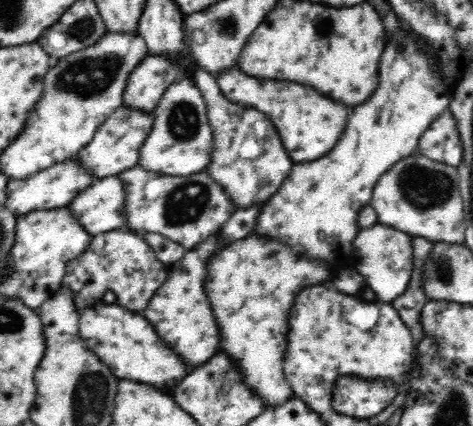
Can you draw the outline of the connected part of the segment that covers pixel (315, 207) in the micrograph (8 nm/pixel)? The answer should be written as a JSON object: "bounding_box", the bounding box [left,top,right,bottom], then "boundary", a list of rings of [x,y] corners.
{"bounding_box":[257,25,451,261],"boundary":[[[408,25],[399,27],[399,30],[387,37],[378,63],[378,82],[375,89],[365,103],[350,110],[351,119],[347,125],[347,133],[343,133],[343,139],[339,139],[339,143],[326,153],[325,157],[315,159],[311,163],[299,163],[293,167],[291,183],[287,177],[281,187],[264,203],[263,211],[257,219],[257,234],[301,245],[311,257],[331,261],[334,259],[335,249],[339,247],[337,243],[351,243],[351,239],[357,235],[359,229],[356,215],[360,207],[371,199],[375,181],[400,159],[416,154],[419,137],[450,104],[451,89],[433,67],[428,52],[423,52],[419,48],[419,43],[407,28]]]}

